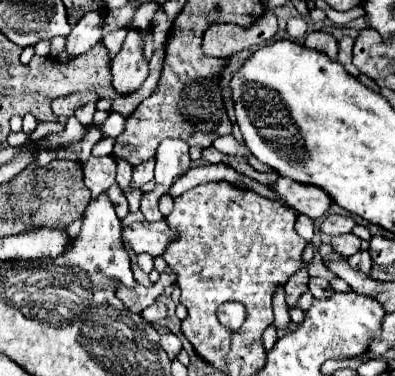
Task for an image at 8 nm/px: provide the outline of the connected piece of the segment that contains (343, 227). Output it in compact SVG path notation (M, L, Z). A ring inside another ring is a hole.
M335 214L335 216L327 216L327 218L323 220L323 224L321 224L321 232L329 234L329 236L337 236L337 234L347 234L347 232L351 232L353 226L355 226L353 218Z

